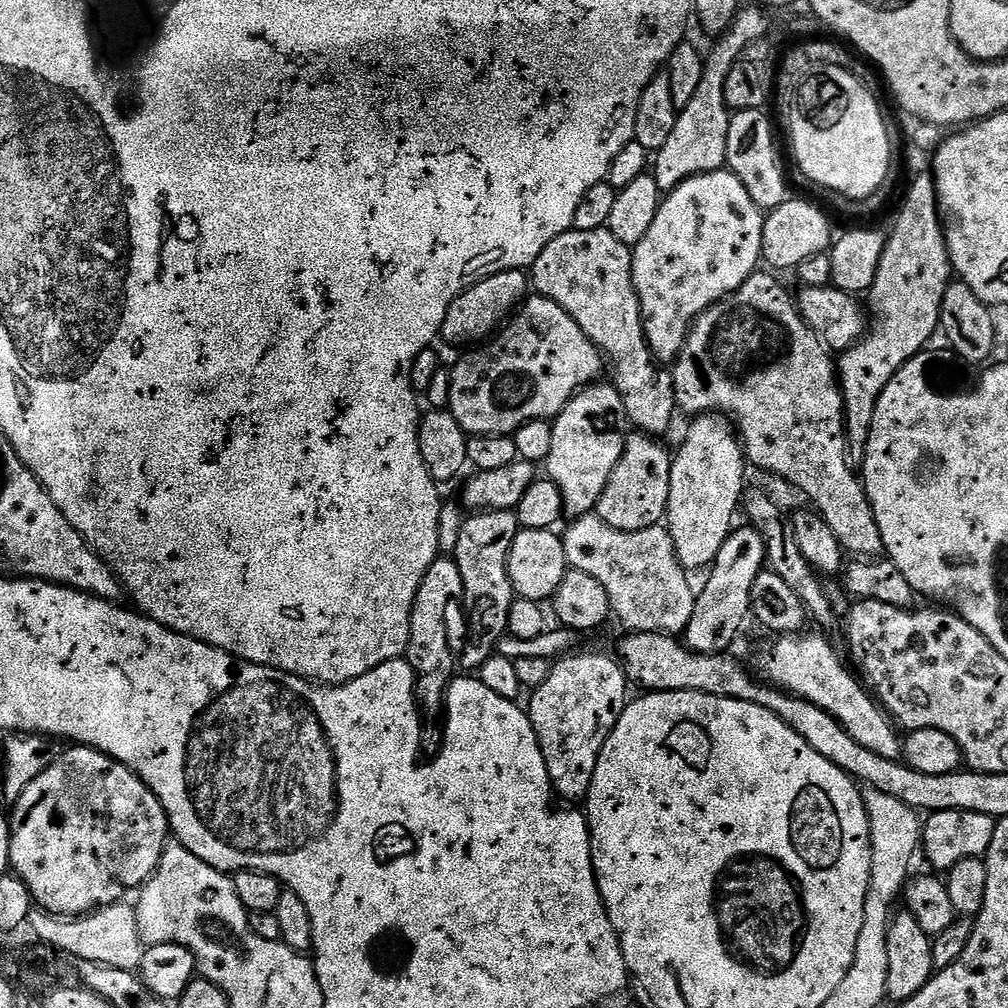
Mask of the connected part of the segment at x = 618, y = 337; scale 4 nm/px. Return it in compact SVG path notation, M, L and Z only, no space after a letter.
M607 228L564 232L558 238L554 238L554 242L550 242L546 250L542 250L542 254L538 254L530 269L530 284L539 295L562 306L562 310L566 310L566 314L570 314L570 318L578 322L586 338L606 357L610 368L613 368L611 383L622 398L622 406L626 406L627 423L631 427L633 424L636 427L633 429L637 433L647 434L653 438L663 437L662 434L671 426L672 419L678 416L676 391L671 371L654 363L648 341L644 338L640 303L632 285L632 248L618 242L618 238L614 238L614 234Z

